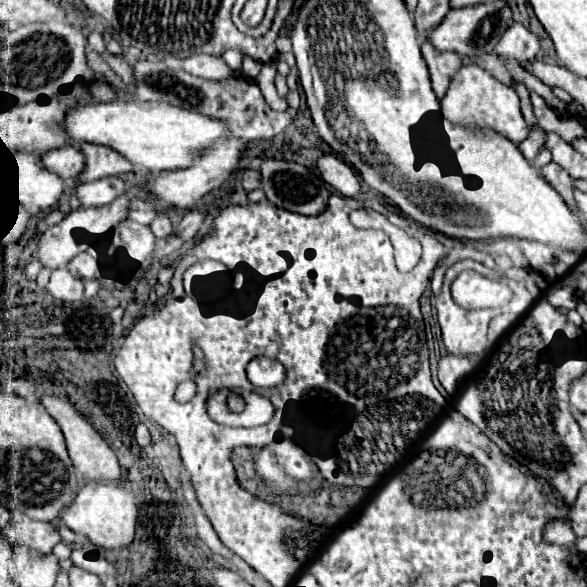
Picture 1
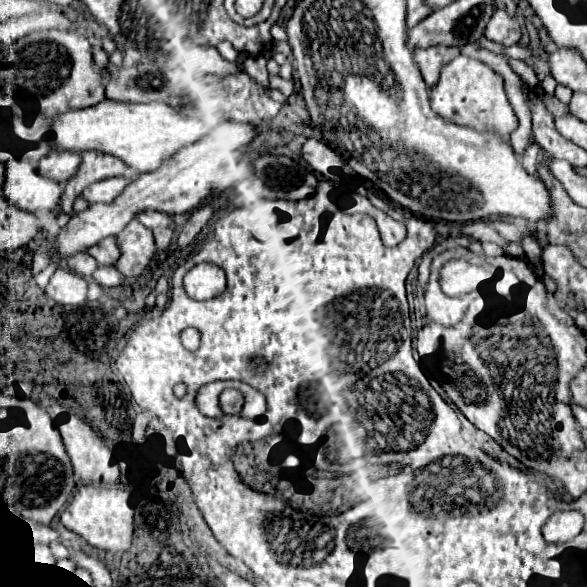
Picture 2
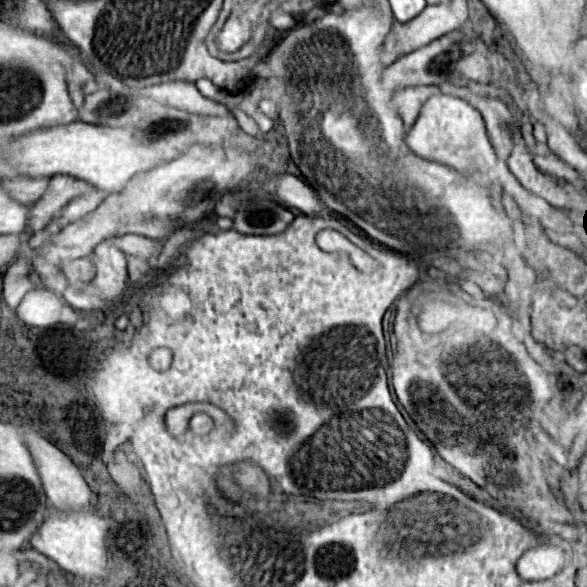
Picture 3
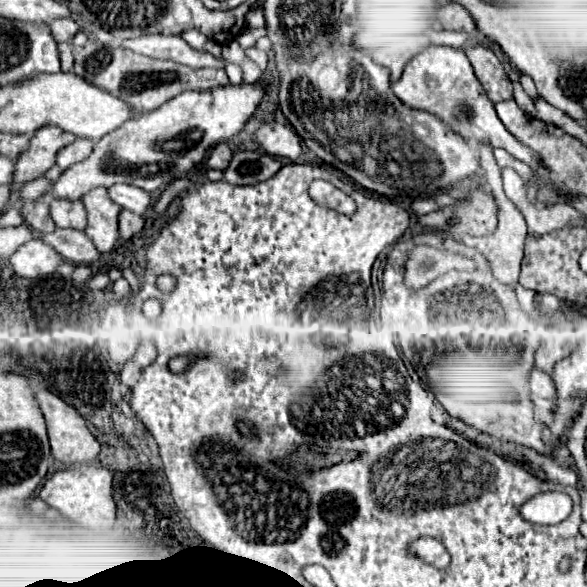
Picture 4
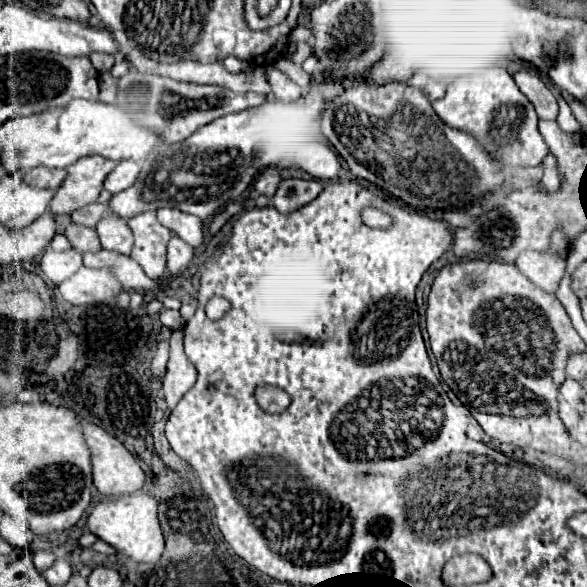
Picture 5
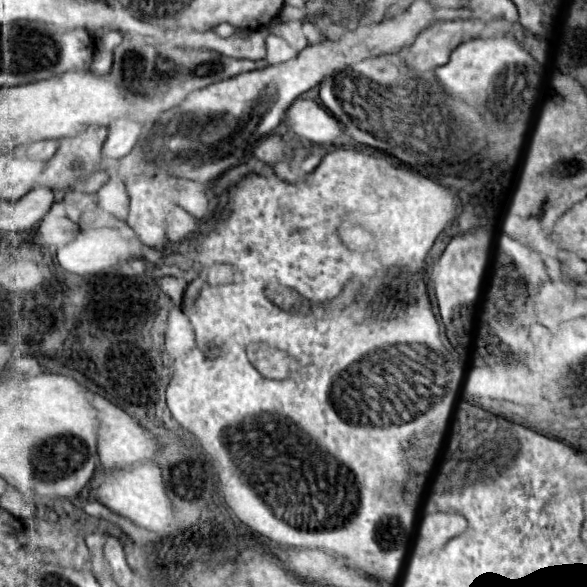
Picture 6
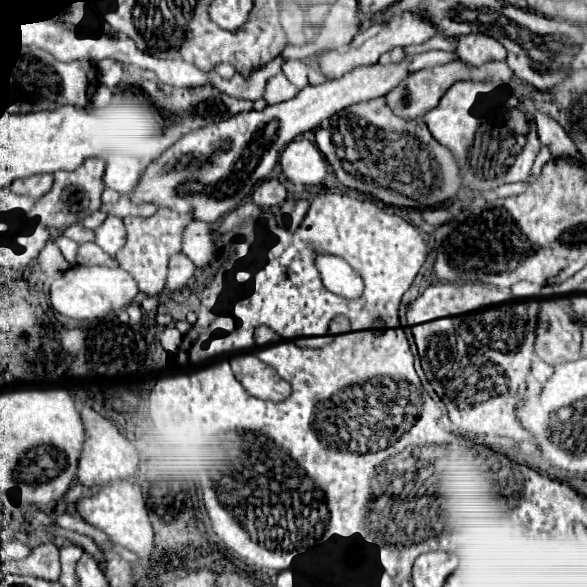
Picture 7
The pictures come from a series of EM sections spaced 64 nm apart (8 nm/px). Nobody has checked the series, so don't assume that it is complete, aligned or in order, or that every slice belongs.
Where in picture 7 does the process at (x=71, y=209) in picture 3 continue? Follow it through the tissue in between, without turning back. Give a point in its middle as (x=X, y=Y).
(x=123, y=173)

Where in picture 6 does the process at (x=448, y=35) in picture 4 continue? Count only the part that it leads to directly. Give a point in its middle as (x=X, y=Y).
(x=449, y=15)

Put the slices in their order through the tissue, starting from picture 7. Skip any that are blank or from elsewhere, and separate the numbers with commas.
7, 6, 5, 4, 3, 2, 1

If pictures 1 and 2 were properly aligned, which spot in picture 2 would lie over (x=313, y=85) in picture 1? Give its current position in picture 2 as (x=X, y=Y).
(x=305, y=74)

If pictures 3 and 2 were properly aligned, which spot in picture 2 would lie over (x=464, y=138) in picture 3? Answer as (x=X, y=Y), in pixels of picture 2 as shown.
(x=486, y=100)

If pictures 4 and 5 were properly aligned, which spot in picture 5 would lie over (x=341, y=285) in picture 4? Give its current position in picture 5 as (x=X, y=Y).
(x=388, y=305)

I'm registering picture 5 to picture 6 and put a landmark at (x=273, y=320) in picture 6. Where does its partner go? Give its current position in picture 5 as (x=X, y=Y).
(x=273, y=354)

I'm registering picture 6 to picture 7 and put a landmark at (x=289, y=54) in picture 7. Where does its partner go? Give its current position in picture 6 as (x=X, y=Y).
(x=286, y=15)

